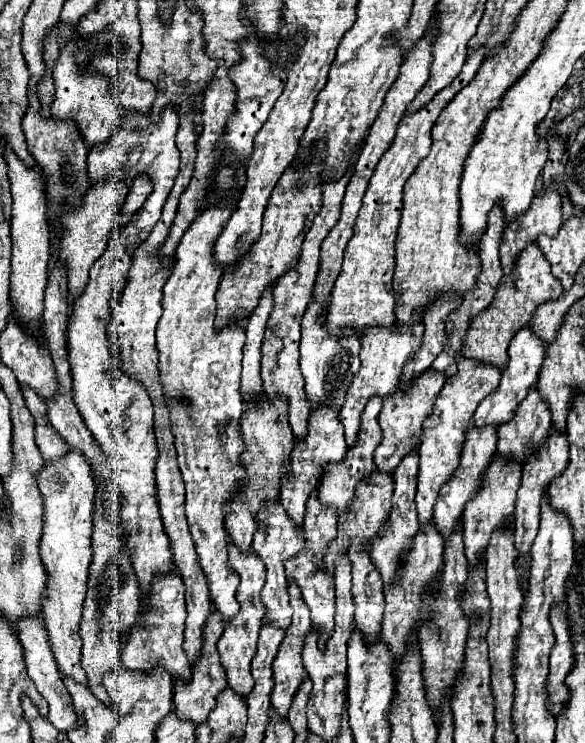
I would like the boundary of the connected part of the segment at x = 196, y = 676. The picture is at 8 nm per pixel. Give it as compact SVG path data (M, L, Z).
M216 611L210 613L208 617L208 625L204 629L204 653L202 653L202 659L200 663L196 663L196 667L192 669L192 679L190 683L174 683L174 713L178 719L184 719L184 721L192 721L194 725L202 725L206 723L208 719L208 713L216 707L216 697L220 695L220 691L226 689L226 675L224 675L224 669L220 665L220 659L218 659L218 653L216 653L216 641L220 639L222 631L224 631L224 625L220 623L220 615Z

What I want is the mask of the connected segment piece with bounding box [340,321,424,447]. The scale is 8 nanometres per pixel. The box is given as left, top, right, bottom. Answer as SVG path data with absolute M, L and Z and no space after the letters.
M414 321L410 327L406 329L400 329L398 325L390 331L390 329L380 329L380 327L374 327L374 329L368 329L364 335L362 335L362 351L360 351L360 361L362 361L362 367L360 371L356 373L356 379L352 381L348 393L346 393L346 403L340 411L340 421L344 425L344 437L346 437L346 443L348 447L352 447L356 443L356 435L360 431L360 415L366 407L366 403L378 395L382 399L386 399L388 395L392 395L396 389L398 389L398 379L402 375L402 369L406 365L408 359L412 359L412 355L416 355L420 343L422 343L422 333L424 333L424 325L422 321Z

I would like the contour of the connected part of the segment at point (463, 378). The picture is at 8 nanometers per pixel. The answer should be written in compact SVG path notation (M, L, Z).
M458 357L458 373L446 381L444 389L440 391L440 397L434 403L434 411L424 423L422 443L418 449L420 455L420 469L418 469L418 493L416 493L416 505L418 505L418 519L420 527L426 527L432 521L432 511L440 493L440 487L448 483L452 473L456 471L460 463L460 451L464 447L466 431L472 423L472 415L480 401L488 397L492 391L496 391L500 383L500 371L492 365L476 363L472 359Z

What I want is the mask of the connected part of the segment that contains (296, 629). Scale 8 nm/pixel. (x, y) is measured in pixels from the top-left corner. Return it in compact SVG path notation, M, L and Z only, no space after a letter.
M290 583L288 595L290 595L290 607L294 609L292 625L290 625L290 629L286 631L288 635L284 637L284 641L282 641L282 645L280 645L280 651L278 651L278 655L276 655L276 659L274 659L274 667L272 667L272 671L274 671L272 707L274 707L274 711L278 713L280 719L286 719L288 709L290 709L290 705L292 705L292 699L294 699L298 687L304 683L304 679L308 679L308 673L304 671L304 665L302 665L302 647L304 647L304 639L306 639L306 635L308 635L308 631L310 631L310 627L312 627L312 623L310 623L310 611L308 611L308 607L304 605L304 601L302 601L302 597L300 597L300 589L298 589L294 583Z

